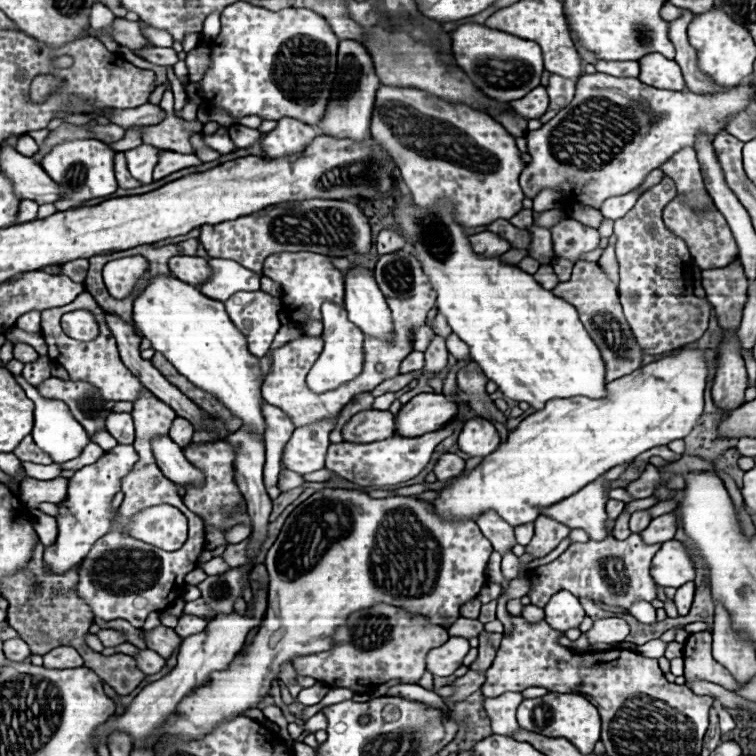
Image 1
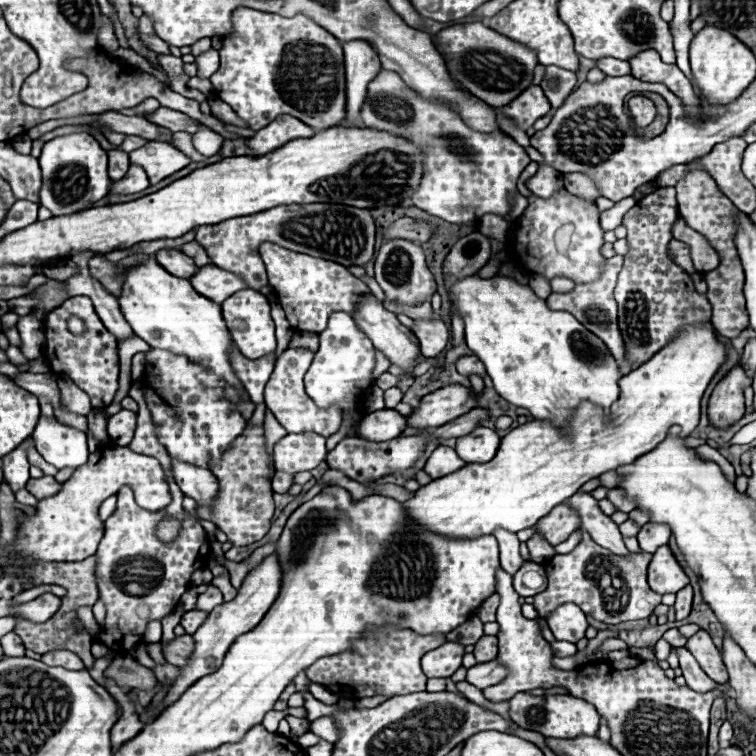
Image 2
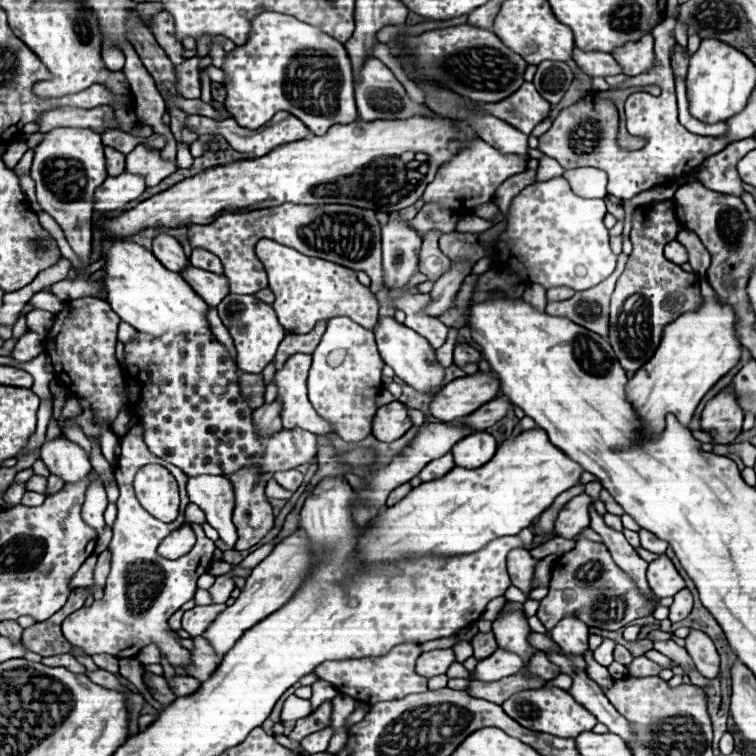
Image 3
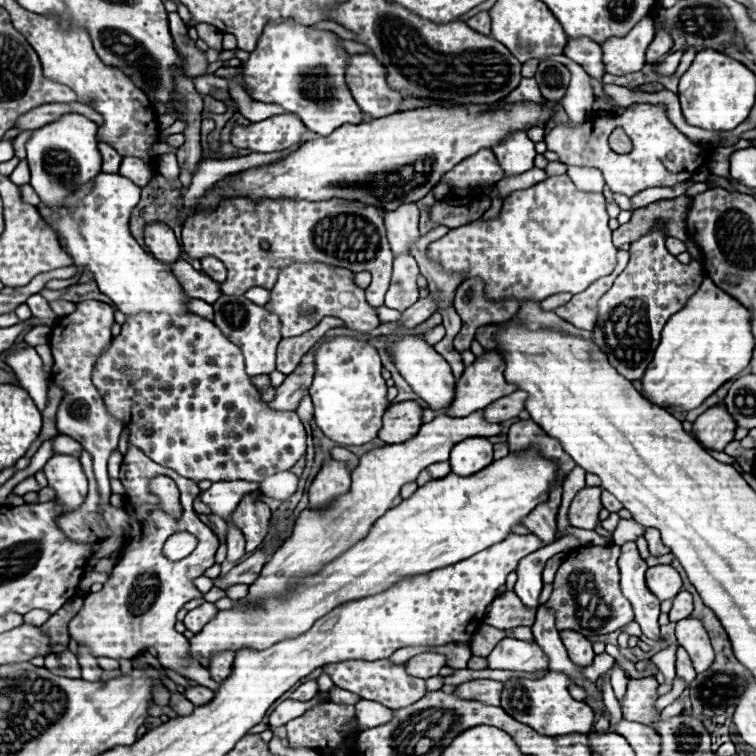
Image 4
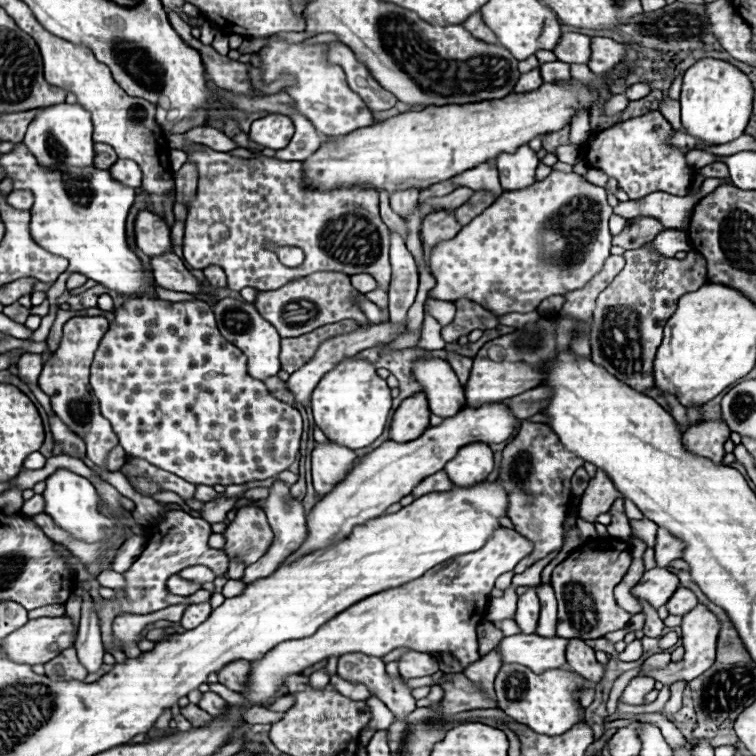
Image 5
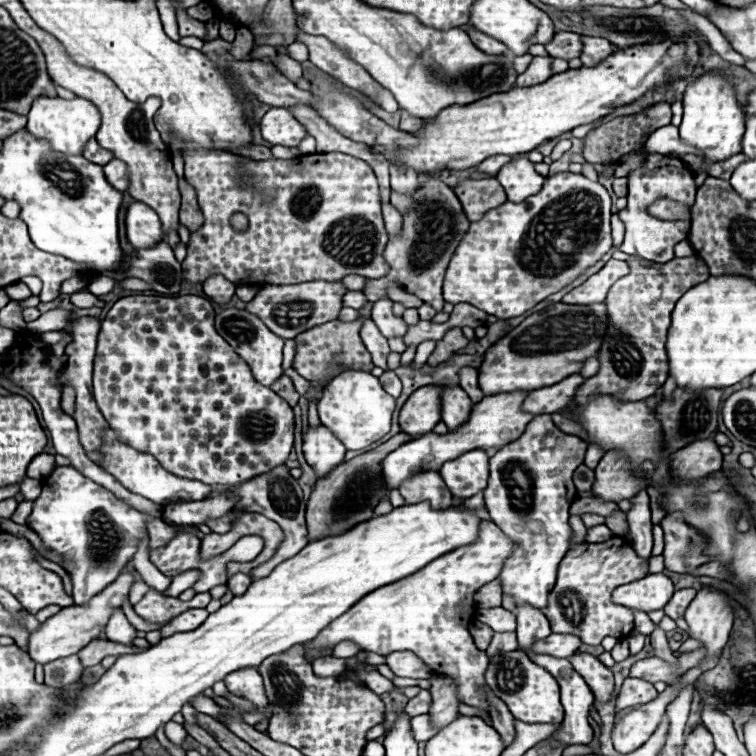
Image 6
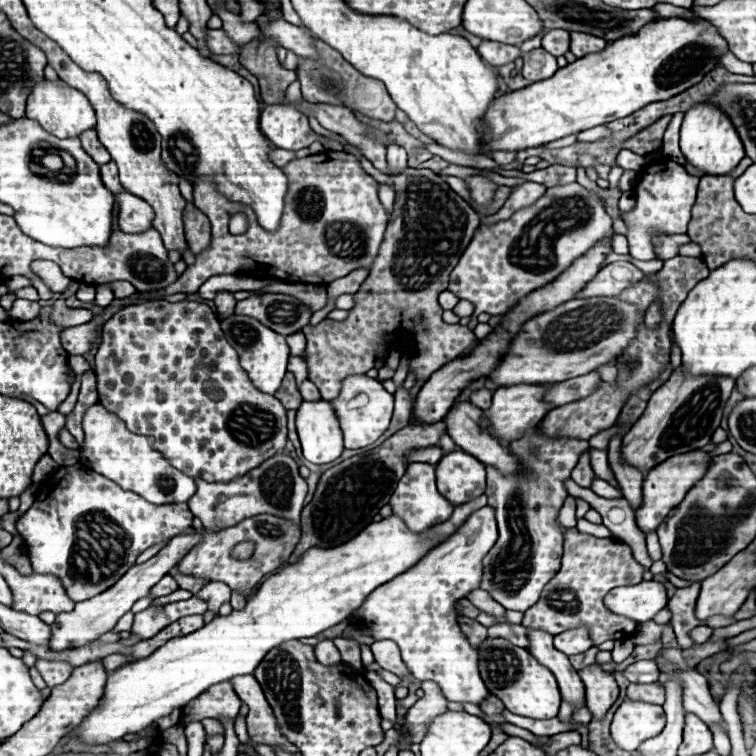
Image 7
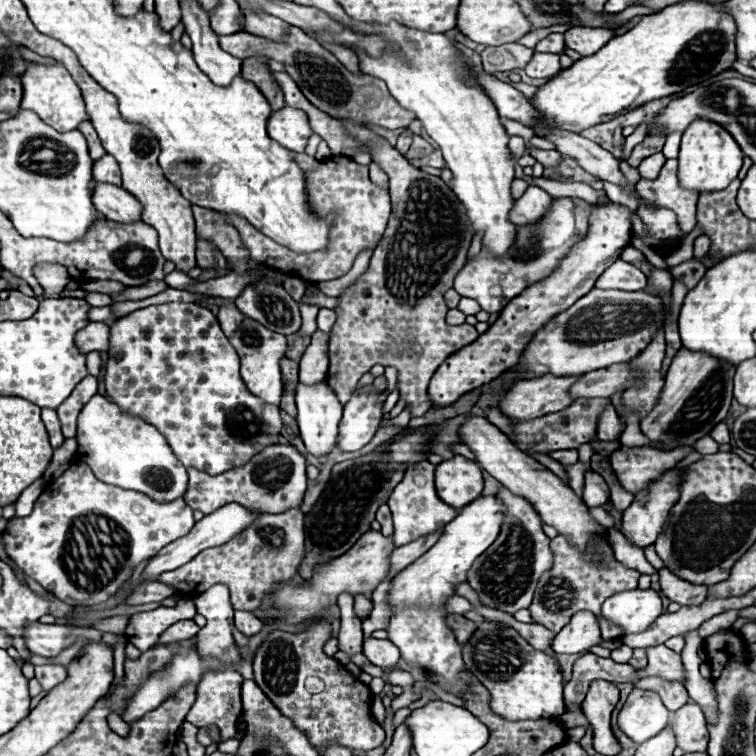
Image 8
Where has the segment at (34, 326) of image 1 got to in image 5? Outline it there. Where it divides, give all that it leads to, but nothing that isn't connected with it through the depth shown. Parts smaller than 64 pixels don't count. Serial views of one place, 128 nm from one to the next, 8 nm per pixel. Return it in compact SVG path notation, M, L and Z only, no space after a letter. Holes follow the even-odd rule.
M22 354L18 360L18 374L24 382L38 382L38 376L42 372L40 354Z

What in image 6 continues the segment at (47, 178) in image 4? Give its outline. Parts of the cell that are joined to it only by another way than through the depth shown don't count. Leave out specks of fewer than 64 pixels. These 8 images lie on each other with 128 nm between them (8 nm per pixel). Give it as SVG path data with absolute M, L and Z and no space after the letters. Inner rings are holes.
M40 96L34 100L30 114L28 114L28 130L36 136L36 138L44 138L50 140L52 148L56 152L62 154L82 154L84 144L88 142L88 138L92 138L96 134L100 126L100 114L96 110L96 106L88 100L82 100L80 96L76 96L74 100L64 100L64 98L46 98Z

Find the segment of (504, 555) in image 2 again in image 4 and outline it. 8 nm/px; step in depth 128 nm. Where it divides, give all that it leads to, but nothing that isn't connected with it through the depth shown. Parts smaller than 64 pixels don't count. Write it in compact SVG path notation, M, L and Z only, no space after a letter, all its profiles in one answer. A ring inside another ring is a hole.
M564 536L562 540L558 540L550 546L544 546L544 548L540 548L540 550L536 550L536 552L532 552L526 558L520 560L520 564L516 568L518 580L516 580L514 592L518 594L518 598L522 600L522 604L526 608L530 608L530 610L538 608L538 596L540 596L540 590L542 590L540 572L544 570L546 560L552 558L554 554L558 554L558 552L570 552L578 546L580 546L580 542L574 536Z

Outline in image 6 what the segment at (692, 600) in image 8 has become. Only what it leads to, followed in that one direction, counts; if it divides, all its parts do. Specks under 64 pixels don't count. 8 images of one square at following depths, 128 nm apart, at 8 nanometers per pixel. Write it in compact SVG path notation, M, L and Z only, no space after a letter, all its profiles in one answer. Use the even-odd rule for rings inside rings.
M682 588L682 590L676 590L674 596L670 598L670 602L664 606L666 616L670 616L672 620L682 618L684 612L686 612L686 608L688 608L688 604L694 600L694 596L696 596L696 590L694 590L694 588Z

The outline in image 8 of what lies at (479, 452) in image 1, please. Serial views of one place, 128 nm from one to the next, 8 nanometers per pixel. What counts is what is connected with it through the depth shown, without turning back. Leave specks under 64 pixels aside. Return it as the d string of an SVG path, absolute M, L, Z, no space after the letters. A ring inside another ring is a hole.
M454 456L436 466L434 484L442 502L454 508L464 508L482 494L482 468L474 460Z

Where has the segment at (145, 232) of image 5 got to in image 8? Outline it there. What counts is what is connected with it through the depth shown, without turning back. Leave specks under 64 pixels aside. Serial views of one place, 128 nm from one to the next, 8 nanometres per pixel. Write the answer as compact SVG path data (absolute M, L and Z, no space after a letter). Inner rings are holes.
M92 182L92 202L94 208L102 212L108 220L124 222L124 224L140 220L142 206L134 196L124 192L124 188L120 186Z

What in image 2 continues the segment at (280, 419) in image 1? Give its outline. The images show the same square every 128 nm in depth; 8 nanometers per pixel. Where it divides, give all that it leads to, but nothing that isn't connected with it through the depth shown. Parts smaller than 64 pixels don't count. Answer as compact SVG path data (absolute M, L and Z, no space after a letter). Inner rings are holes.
M232 346L228 356L230 356L230 364L232 364L238 380L248 390L252 402L262 404L262 390L274 370L274 354L260 358L260 360L248 360L238 352L236 346Z

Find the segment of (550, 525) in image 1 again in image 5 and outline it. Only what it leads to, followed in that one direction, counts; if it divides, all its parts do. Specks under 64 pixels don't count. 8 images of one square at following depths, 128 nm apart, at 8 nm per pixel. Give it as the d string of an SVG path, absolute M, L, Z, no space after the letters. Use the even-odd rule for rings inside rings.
M598 468L596 476L590 480L590 484L582 496L580 518L594 522L600 514L608 512L610 506L614 504L614 500L618 500L618 498L624 498L624 496L620 496L620 492L612 484L610 476L606 476L606 472Z

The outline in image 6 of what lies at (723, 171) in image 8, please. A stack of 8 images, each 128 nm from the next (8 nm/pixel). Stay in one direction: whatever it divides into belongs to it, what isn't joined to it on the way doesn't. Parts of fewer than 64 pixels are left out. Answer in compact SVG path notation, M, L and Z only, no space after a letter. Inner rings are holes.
M704 74L692 84L688 84L684 92L684 118L680 124L680 138L688 146L694 146L704 152L708 160L722 162L740 152L742 136L744 136L744 112L736 100L732 84L724 80L720 74Z

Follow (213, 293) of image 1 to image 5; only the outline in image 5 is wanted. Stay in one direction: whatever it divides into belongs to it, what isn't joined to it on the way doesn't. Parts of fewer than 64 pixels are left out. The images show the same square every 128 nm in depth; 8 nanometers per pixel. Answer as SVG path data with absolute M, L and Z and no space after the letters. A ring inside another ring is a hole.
M174 252L152 256L150 272L152 272L152 278L156 280L156 284L166 290L188 292L188 294L200 292L198 280L192 276L192 272L184 266L184 262Z

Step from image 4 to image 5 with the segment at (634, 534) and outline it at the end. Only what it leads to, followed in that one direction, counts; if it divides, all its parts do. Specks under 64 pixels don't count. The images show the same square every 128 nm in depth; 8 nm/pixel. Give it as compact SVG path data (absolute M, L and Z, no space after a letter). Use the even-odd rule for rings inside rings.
M630 520L630 526L632 526L632 532L636 532L636 536L640 536L650 548L654 548L654 542L656 542L656 524L652 520Z

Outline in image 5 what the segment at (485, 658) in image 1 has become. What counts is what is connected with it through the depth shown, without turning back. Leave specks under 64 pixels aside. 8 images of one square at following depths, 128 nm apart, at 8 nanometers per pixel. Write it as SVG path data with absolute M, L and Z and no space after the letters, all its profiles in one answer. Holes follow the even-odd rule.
M488 620L480 622L478 628L480 628L480 632L478 632L478 652L480 652L480 656L486 656L504 638L504 634Z

